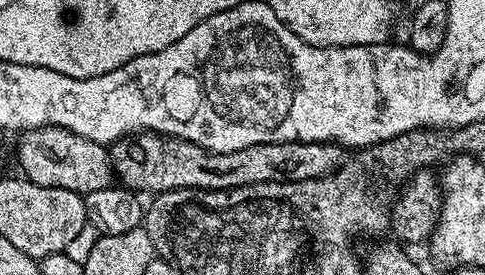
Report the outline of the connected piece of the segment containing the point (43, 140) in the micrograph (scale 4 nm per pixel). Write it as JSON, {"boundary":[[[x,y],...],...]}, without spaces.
{"boundary":[[[56,127],[30,130],[22,133],[20,138],[21,147],[17,154],[21,157],[21,166],[25,169],[23,174],[28,181],[40,186],[63,188],[82,196],[114,185],[115,163],[112,153],[102,143],[92,142],[72,134],[70,130],[58,130]]]}

